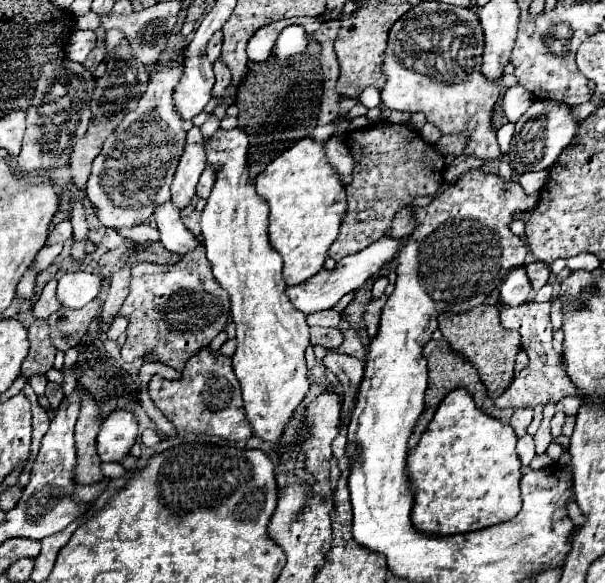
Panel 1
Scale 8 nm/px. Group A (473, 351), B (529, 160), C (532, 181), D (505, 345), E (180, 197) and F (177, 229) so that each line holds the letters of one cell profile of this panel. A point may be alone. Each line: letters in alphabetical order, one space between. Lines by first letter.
A D
B
C
E
F

